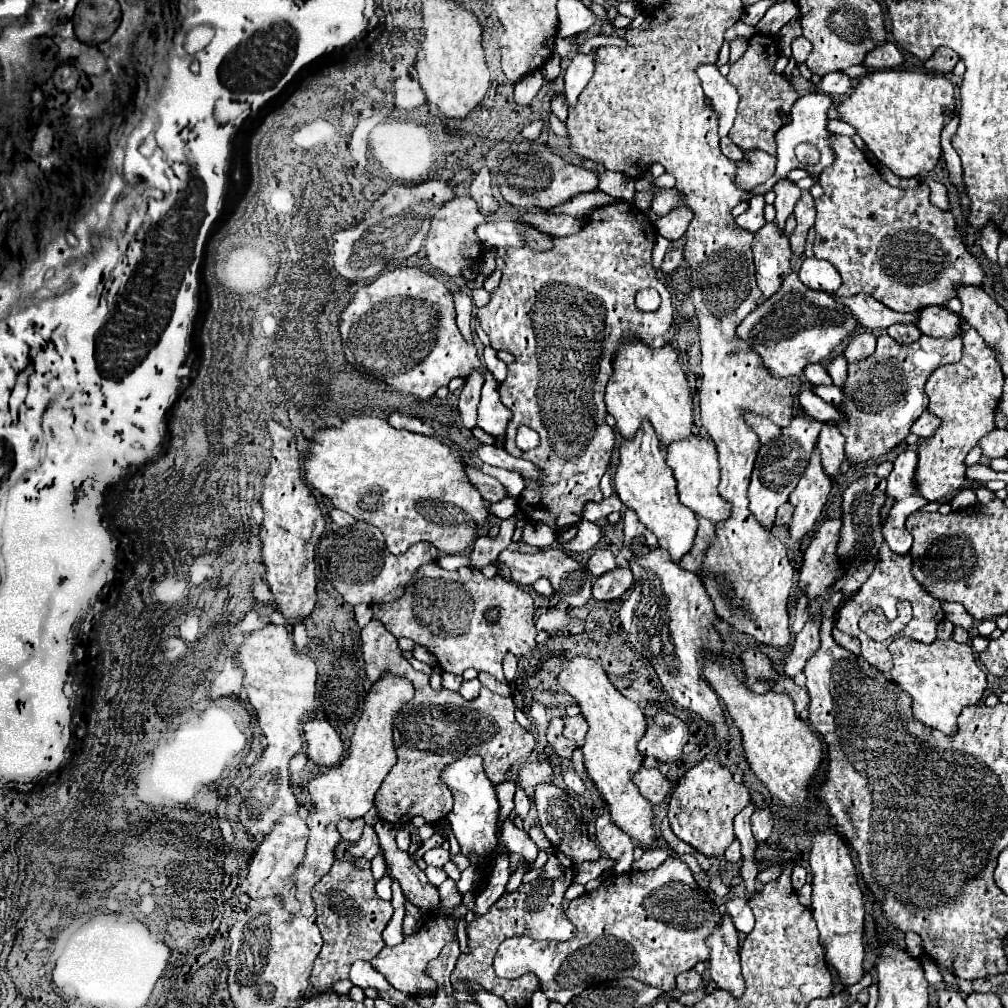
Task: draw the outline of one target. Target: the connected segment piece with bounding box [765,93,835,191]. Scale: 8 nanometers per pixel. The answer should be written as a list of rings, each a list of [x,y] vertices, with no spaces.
[[[809,93],[809,95],[803,95],[801,99],[795,101],[795,105],[793,105],[793,109],[791,109],[791,119],[789,119],[789,123],[785,123],[785,125],[775,133],[775,141],[777,141],[777,173],[775,173],[775,177],[771,177],[771,179],[765,183],[767,191],[771,191],[773,185],[775,185],[781,177],[787,177],[787,173],[793,171],[793,169],[797,169],[797,167],[803,167],[803,169],[807,169],[813,177],[819,177],[819,173],[835,161],[835,151],[831,151],[831,139],[829,139],[829,137],[835,135],[835,133],[831,133],[831,131],[827,129],[829,109],[833,109],[833,99],[831,99],[831,95],[823,95],[823,93]]]

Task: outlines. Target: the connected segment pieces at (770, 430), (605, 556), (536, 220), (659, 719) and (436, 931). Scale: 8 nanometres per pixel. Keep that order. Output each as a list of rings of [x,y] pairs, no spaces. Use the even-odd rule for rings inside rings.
[[[747,413],[745,419],[747,419],[749,427],[759,435],[761,443],[769,443],[771,439],[775,439],[780,434],[781,428],[775,423],[771,423],[769,419],[761,419],[761,417],[751,415],[751,413]]]
[[[597,549],[591,557],[589,557],[589,561],[587,561],[587,571],[591,571],[595,577],[599,577],[599,575],[603,575],[605,571],[611,571],[611,569],[615,569],[617,565],[615,565],[615,555],[611,553],[611,551],[607,551],[607,549]]]
[[[541,210],[527,212],[519,219],[523,223],[529,223],[541,231],[556,236],[568,236],[578,233],[583,226],[582,221],[573,219],[571,216],[561,214],[553,215]]]
[[[659,713],[647,719],[647,731],[641,737],[637,749],[643,755],[651,755],[661,763],[679,761],[687,743],[687,725],[669,713]]]
[[[431,915],[425,919],[425,923],[421,925],[421,929],[413,935],[409,935],[401,945],[397,947],[385,947],[373,961],[371,965],[381,973],[385,975],[385,979],[397,987],[399,991],[403,993],[409,993],[409,995],[415,995],[415,997],[421,997],[421,995],[429,995],[429,993],[437,993],[437,983],[435,979],[431,979],[431,975],[427,975],[427,967],[429,967],[429,961],[435,959],[439,955],[439,951],[447,945],[447,941],[455,939],[455,923],[453,919],[447,919],[447,917],[437,917],[437,915]]]

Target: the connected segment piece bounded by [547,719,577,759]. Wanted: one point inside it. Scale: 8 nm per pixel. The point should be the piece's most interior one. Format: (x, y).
(564, 747)

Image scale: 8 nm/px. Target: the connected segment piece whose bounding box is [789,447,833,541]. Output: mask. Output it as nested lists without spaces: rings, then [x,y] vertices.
[[[815,447],[815,451],[811,453],[811,463],[807,465],[805,473],[801,475],[795,491],[789,495],[789,501],[795,505],[795,513],[789,523],[789,531],[795,541],[801,541],[801,537],[809,529],[813,529],[813,525],[819,519],[821,509],[827,501],[831,485],[833,485],[833,481],[823,471],[821,455],[819,455],[819,449]]]

